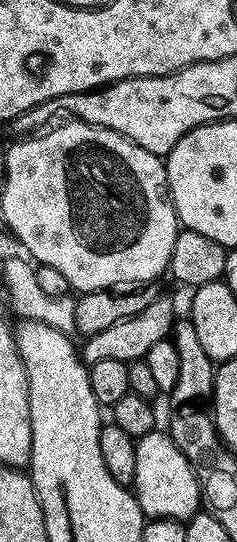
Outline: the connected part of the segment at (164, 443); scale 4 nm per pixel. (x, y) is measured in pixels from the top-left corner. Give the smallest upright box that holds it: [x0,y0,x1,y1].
[132,430,202,522]

